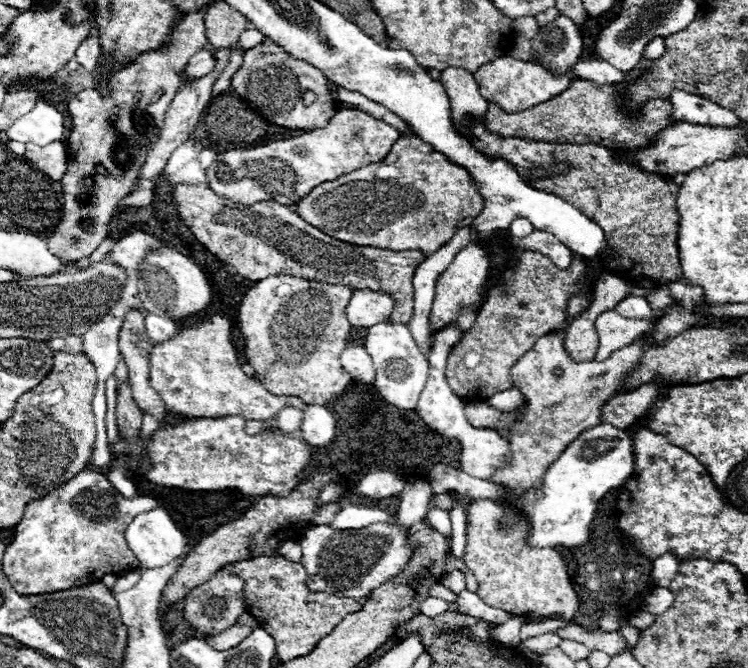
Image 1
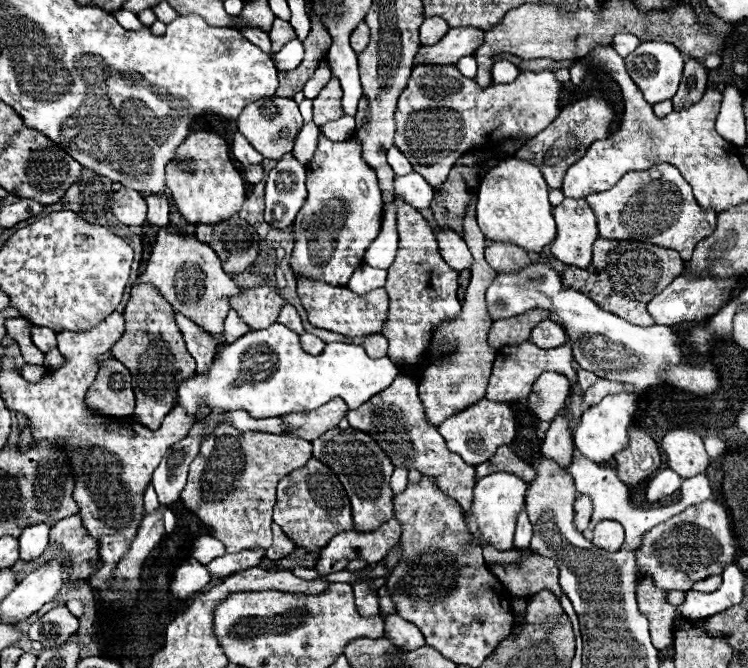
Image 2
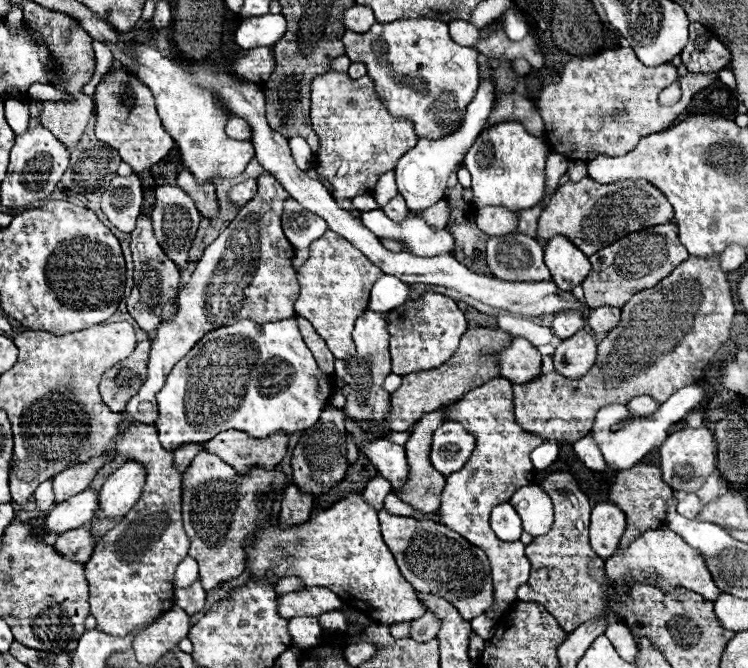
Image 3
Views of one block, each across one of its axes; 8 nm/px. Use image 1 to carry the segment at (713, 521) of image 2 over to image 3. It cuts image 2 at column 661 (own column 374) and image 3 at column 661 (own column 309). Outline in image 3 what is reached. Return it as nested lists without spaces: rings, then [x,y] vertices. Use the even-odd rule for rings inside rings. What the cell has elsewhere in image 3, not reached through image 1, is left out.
[[[668,528],[644,532],[644,536],[634,540],[630,544],[630,548],[626,548],[624,552],[616,550],[614,556],[610,556],[606,560],[604,570],[606,570],[608,584],[634,578],[640,582],[656,584],[656,586],[664,588],[666,592],[676,586],[684,586],[684,588],[688,588],[688,590],[692,590],[712,602],[720,596],[720,590],[712,582],[712,576],[710,576],[702,556],[694,548],[688,548],[688,544],[684,544],[684,540],[680,540],[680,536],[676,536],[674,532],[668,532]]]

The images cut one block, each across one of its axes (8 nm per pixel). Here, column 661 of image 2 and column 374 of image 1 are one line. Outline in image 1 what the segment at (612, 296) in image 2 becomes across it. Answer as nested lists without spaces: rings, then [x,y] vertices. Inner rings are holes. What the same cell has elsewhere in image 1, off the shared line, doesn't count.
[[[174,186],[174,202],[178,202],[178,214],[190,232],[214,256],[234,266],[242,278],[258,282],[266,276],[290,274],[306,280],[322,280],[326,284],[342,284],[354,288],[354,292],[360,288],[390,292],[394,310],[388,320],[394,324],[408,324],[412,318],[412,278],[418,264],[426,258],[420,250],[396,252],[374,246],[354,246],[306,224],[290,206],[282,206],[274,200],[246,206],[218,196],[208,186]]]

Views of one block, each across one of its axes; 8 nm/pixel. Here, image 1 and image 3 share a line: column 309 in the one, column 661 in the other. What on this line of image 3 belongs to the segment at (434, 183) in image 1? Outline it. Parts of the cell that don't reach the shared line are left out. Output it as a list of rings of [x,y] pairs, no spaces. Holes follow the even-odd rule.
[[[582,178],[580,182],[568,182],[556,190],[538,220],[536,238],[550,240],[552,236],[566,236],[578,250],[582,250],[586,256],[592,256],[628,232],[666,224],[670,220],[674,220],[672,206],[660,190],[652,188],[652,184],[644,180],[598,184],[592,178]]]

